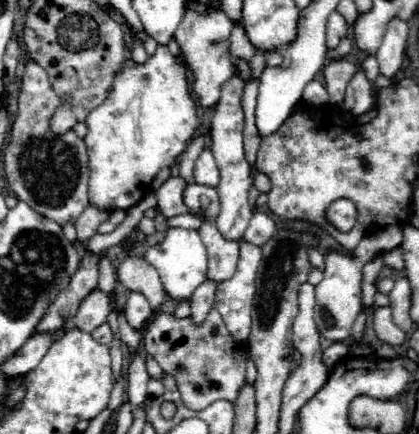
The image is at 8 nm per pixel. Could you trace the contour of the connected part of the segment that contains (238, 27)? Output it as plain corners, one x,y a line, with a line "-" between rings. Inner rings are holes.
234,24
232,30
232,56
236,58
252,58
256,52
256,48
252,48
252,44
248,44
248,38
244,36
244,28
242,24

